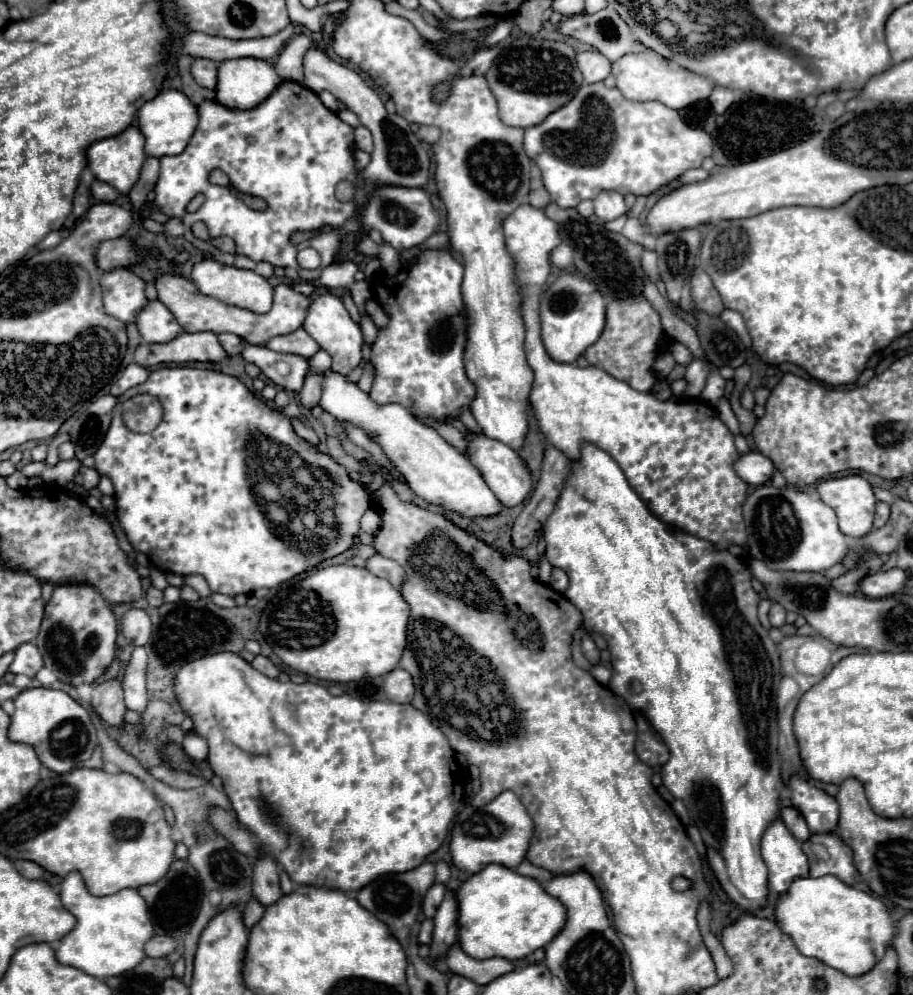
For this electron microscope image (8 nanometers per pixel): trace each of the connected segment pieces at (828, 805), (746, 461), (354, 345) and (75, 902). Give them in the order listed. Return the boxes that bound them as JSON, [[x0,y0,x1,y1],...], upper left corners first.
[[790,773,838,833],[734,451,774,485],[302,295,362,375],[56,871,154,977]]

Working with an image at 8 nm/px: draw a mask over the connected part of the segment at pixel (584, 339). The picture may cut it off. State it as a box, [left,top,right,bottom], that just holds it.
[540,273,606,363]

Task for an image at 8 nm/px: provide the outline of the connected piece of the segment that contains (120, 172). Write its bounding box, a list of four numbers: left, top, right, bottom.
[86,125,146,193]

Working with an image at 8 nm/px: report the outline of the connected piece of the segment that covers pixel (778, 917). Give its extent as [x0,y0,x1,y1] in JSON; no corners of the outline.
[774,877,894,975]

